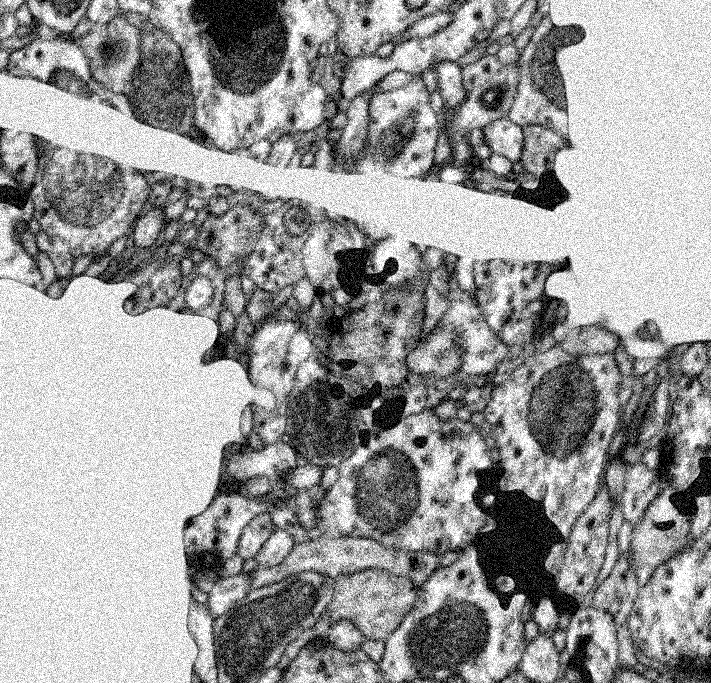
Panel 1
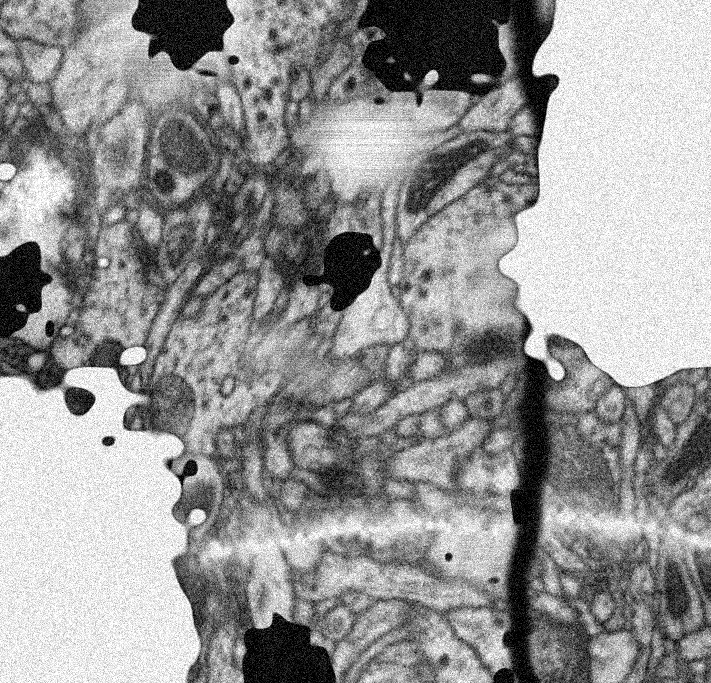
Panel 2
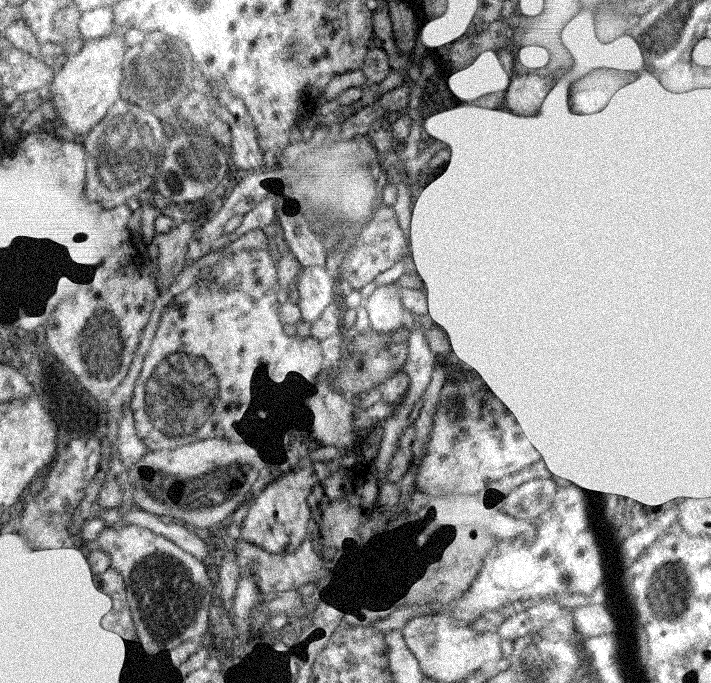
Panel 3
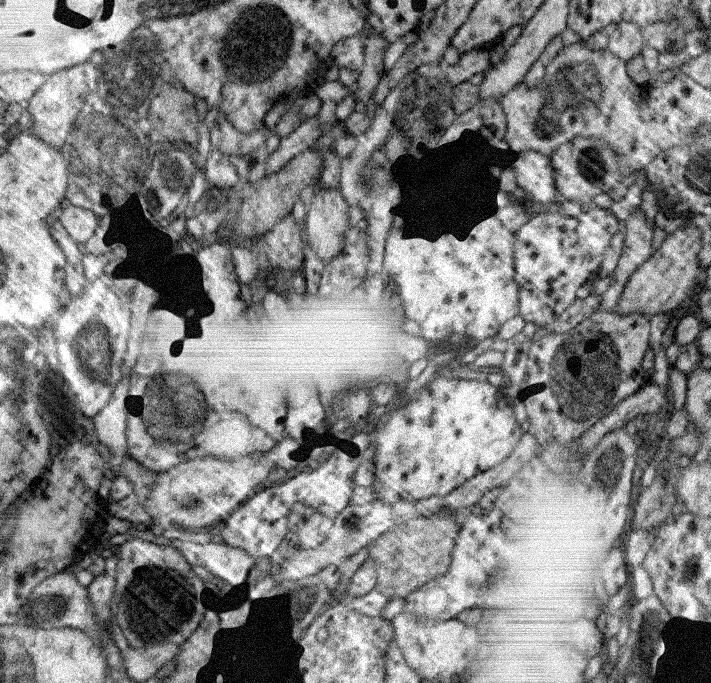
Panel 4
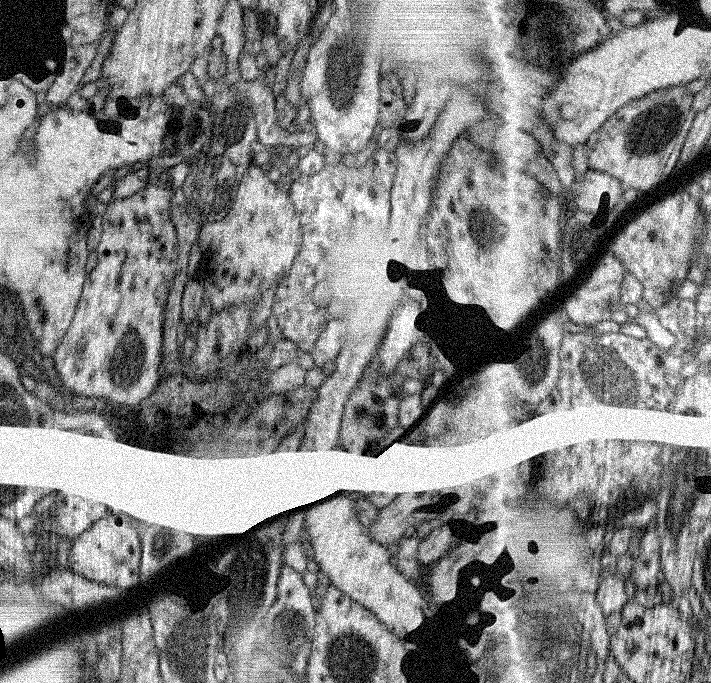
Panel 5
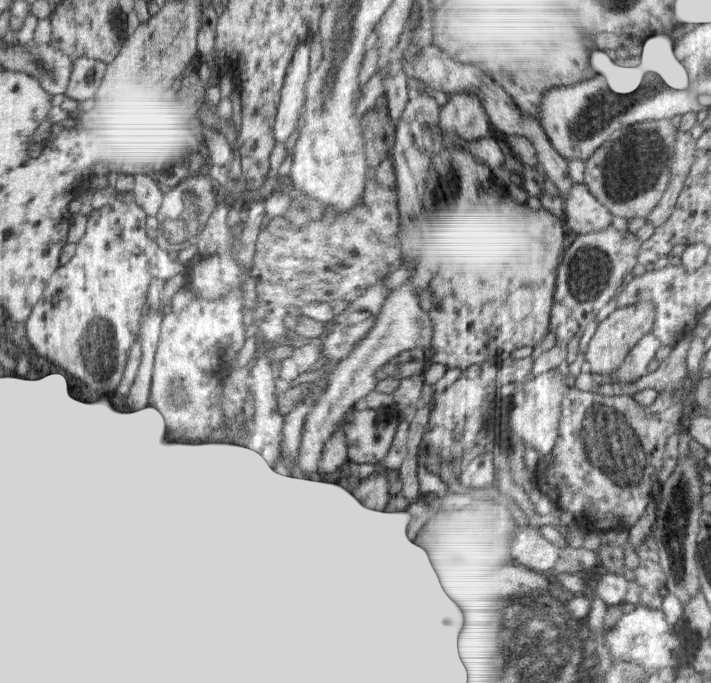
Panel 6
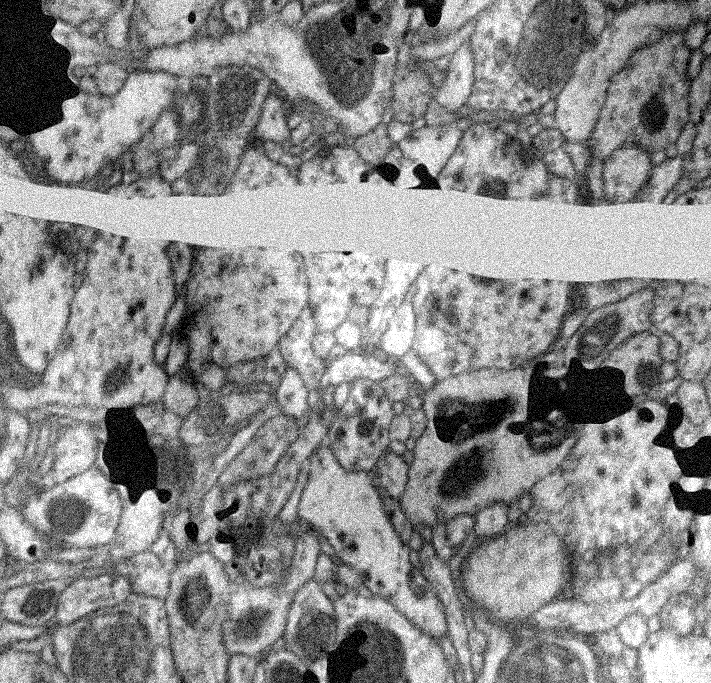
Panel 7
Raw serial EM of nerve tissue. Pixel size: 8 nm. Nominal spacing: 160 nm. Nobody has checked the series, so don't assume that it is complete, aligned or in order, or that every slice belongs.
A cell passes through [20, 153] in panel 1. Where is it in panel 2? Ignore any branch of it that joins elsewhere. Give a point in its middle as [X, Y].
[92, 86]

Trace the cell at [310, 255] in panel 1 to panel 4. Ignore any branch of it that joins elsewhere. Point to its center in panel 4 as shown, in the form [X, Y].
[327, 218]

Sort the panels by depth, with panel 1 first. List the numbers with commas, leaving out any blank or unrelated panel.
1, 4, 3, 2, 6, 5, 7

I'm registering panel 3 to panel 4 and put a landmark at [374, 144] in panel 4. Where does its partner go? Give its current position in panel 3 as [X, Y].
[394, 144]

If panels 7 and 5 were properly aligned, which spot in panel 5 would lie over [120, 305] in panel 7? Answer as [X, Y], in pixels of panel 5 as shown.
[135, 273]

